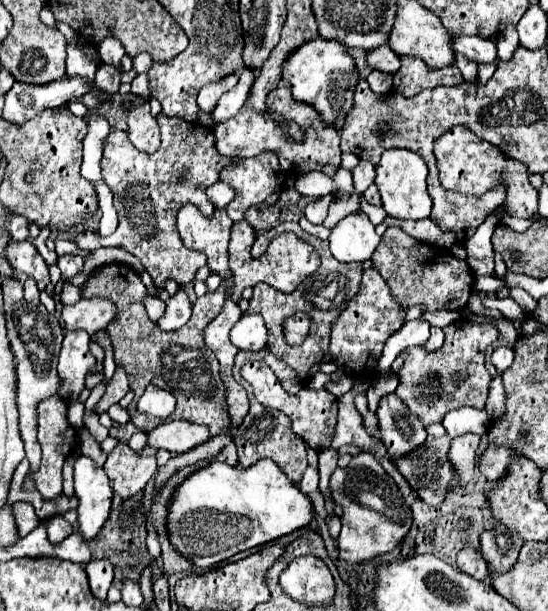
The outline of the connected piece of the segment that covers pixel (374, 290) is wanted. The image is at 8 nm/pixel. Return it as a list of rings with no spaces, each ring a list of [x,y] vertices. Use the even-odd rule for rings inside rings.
[[[375,268],[363,272],[361,288],[357,296],[349,302],[349,306],[339,314],[339,318],[331,324],[331,356],[337,366],[353,368],[355,376],[365,376],[377,366],[385,340],[403,326],[405,312],[389,292],[387,282],[379,276]]]

